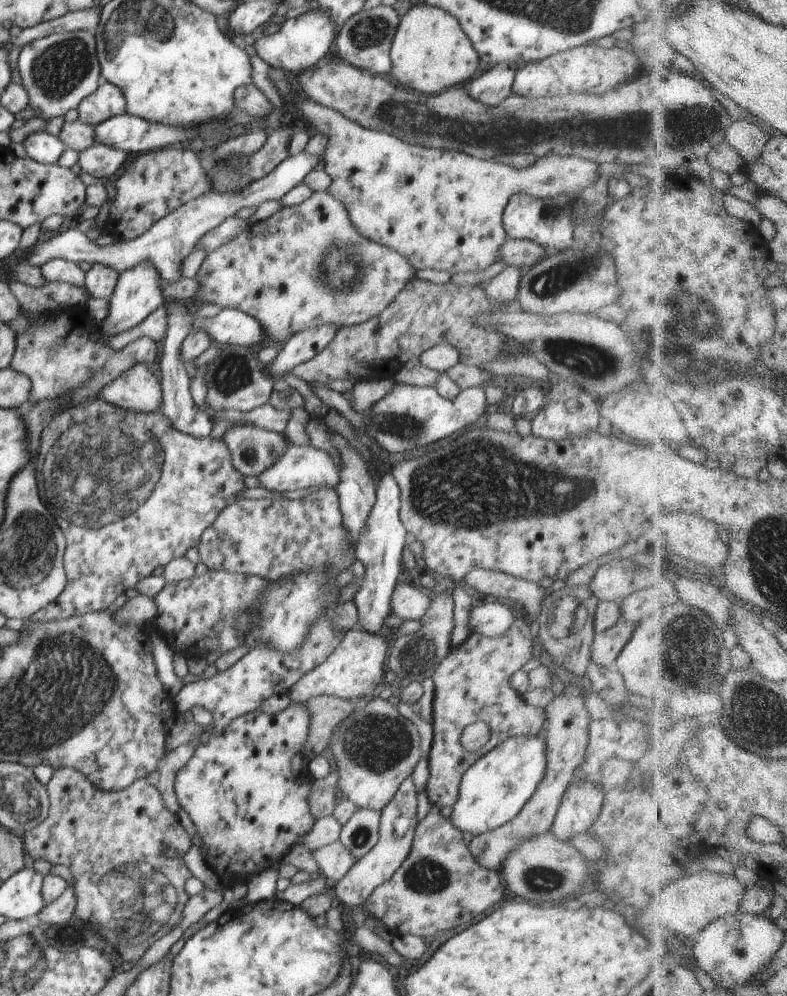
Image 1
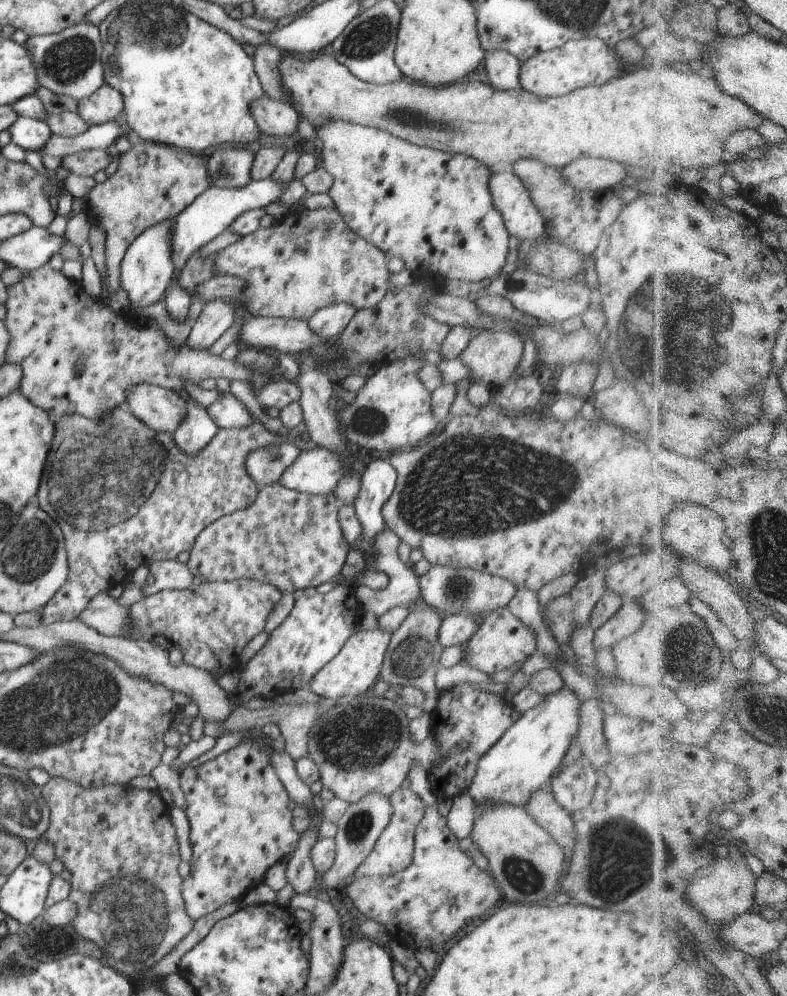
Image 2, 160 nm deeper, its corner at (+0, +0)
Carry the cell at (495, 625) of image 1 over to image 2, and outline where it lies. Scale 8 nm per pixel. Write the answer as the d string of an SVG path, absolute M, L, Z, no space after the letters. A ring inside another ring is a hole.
M462 613L442 618L438 630L438 642L445 650L470 640L478 628L480 619L481 617L474 618L472 615Z

